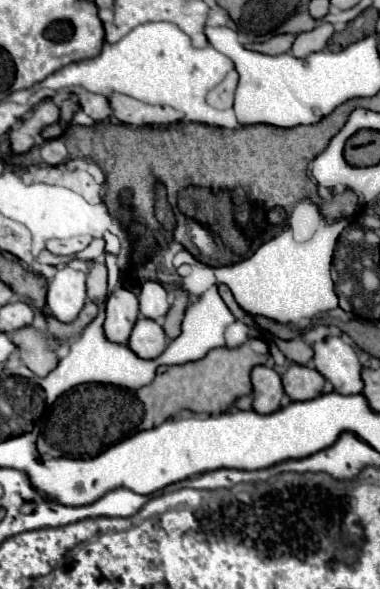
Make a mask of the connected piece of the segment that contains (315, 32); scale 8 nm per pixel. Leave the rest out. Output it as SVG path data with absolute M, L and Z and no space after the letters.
M323 22L317 28L313 28L311 32L297 34L295 44L291 48L291 54L297 56L297 58L305 58L305 56L309 56L313 52L319 52L319 50L325 48L325 44L327 44L327 40L331 36L333 36L333 24Z

